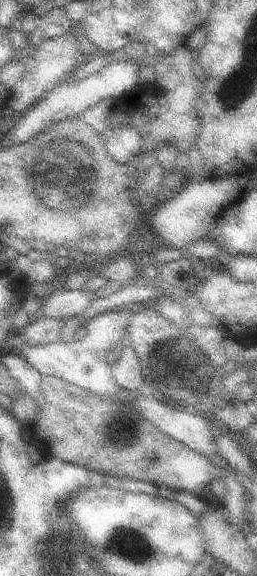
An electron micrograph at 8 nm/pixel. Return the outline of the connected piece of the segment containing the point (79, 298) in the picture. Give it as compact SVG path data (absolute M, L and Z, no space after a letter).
M57 288L51 290L51 296L43 300L39 308L39 316L49 318L49 320L69 320L71 316L79 316L89 308L89 304L97 300L95 292L85 292L85 290L67 290L67 288Z

